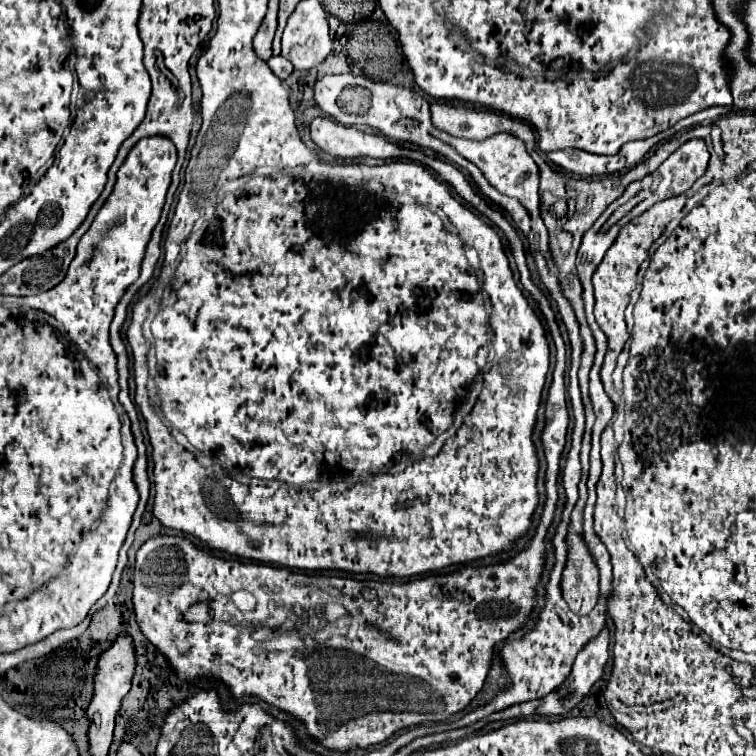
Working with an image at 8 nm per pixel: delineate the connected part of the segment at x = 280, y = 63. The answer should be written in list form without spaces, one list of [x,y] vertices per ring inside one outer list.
[[[272,56],[270,60],[268,60],[268,66],[272,68],[272,72],[280,78],[280,80],[286,80],[290,74],[292,74],[292,64],[286,60],[286,58],[282,58],[282,56]]]

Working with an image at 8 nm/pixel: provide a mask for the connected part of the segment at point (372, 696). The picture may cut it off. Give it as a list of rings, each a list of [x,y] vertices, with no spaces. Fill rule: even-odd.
[[[328,116],[314,118],[310,122],[310,134],[318,148],[336,158],[406,158],[432,168],[458,192],[460,198],[472,204],[480,214],[490,218],[490,222],[494,222],[504,232],[520,270],[520,282],[538,302],[556,344],[556,368],[548,392],[546,428],[542,432],[544,454],[548,460],[548,500],[544,506],[542,522],[538,524],[536,536],[530,540],[530,546],[524,552],[518,552],[506,564],[482,568],[462,566],[450,576],[440,576],[440,580],[414,578],[406,582],[374,582],[320,574],[308,576],[302,572],[292,572],[288,568],[224,560],[210,554],[208,550],[200,550],[192,544],[190,538],[182,534],[164,534],[150,538],[138,550],[132,594],[134,616],[142,634],[156,646],[160,654],[166,656],[178,678],[190,684],[200,678],[214,678],[228,686],[236,701],[243,696],[260,698],[266,704],[276,706],[278,710],[302,722],[306,726],[306,734],[324,750],[346,754],[354,748],[364,750],[376,746],[388,740],[394,732],[408,726],[420,726],[424,722],[446,722],[450,720],[450,716],[464,710],[484,686],[484,680],[490,672],[494,648],[502,644],[508,634],[522,630],[530,620],[530,614],[536,606],[536,586],[546,564],[544,538],[554,520],[558,504],[560,456],[570,424],[564,388],[566,346],[548,298],[530,280],[526,250],[516,228],[506,220],[502,212],[490,208],[488,202],[472,190],[470,182],[458,168],[454,168],[446,160],[430,158],[422,150],[394,144],[382,134],[364,132],[356,126],[344,126]],[[438,582],[440,590],[446,594],[442,598],[436,594],[434,584]],[[236,590],[248,590],[258,596],[260,612],[244,616],[230,598]],[[270,600],[284,600],[278,604],[278,620],[288,620],[288,610],[294,604],[302,606],[304,610],[320,610],[326,602],[340,602],[346,610],[352,610],[352,614],[346,614],[346,618],[340,620],[340,626],[346,626],[346,632],[342,632],[342,636],[338,638],[316,644],[318,648],[306,648],[302,652],[266,652],[262,656],[256,656],[252,652],[254,640],[250,636],[250,624],[270,618]],[[196,602],[208,602],[212,622],[182,622],[182,614]]]

